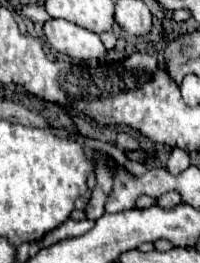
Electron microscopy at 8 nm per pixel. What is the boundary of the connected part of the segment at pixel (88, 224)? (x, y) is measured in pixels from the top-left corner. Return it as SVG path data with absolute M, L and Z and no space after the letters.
M68 219L68 221L66 221L66 223L62 223L60 227L52 229L50 233L46 233L46 235L44 235L44 239L40 239L40 241L38 241L38 245L40 245L40 247L50 247L50 245L54 245L54 243L62 241L62 239L84 235L84 233L86 233L86 231L90 231L92 227L94 227L94 223L92 223L92 221L88 221L88 219L84 219L84 221L72 221L72 219Z

